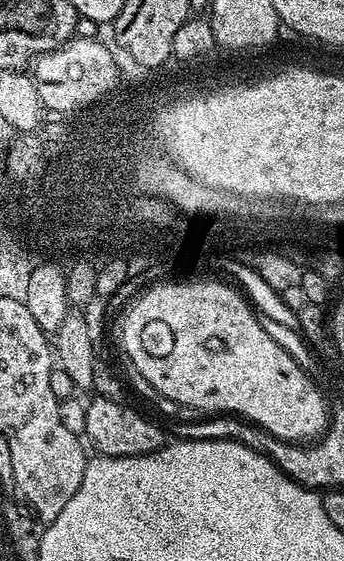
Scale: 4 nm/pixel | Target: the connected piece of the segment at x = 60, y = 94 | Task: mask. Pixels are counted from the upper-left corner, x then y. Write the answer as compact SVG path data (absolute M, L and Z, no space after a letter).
M76 36L63 47L34 60L33 78L39 100L48 112L55 115L73 115L90 108L116 90L115 85L119 79L117 61L112 51L100 41Z

